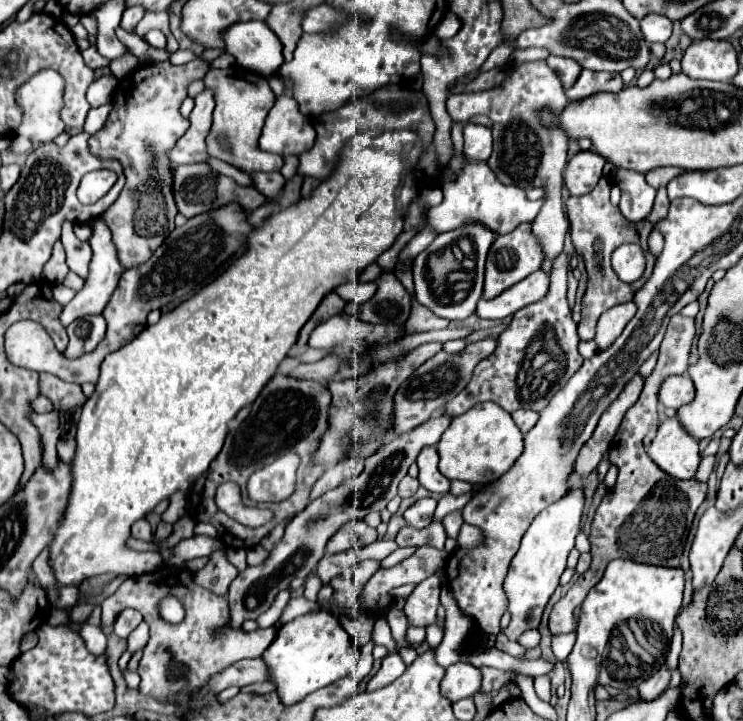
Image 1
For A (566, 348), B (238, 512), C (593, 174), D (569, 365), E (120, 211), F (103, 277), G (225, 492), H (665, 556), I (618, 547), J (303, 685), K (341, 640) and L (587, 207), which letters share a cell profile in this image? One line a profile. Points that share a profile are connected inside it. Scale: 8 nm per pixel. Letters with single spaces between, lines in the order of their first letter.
A D
B G
C
E
F
H I
J K
L

